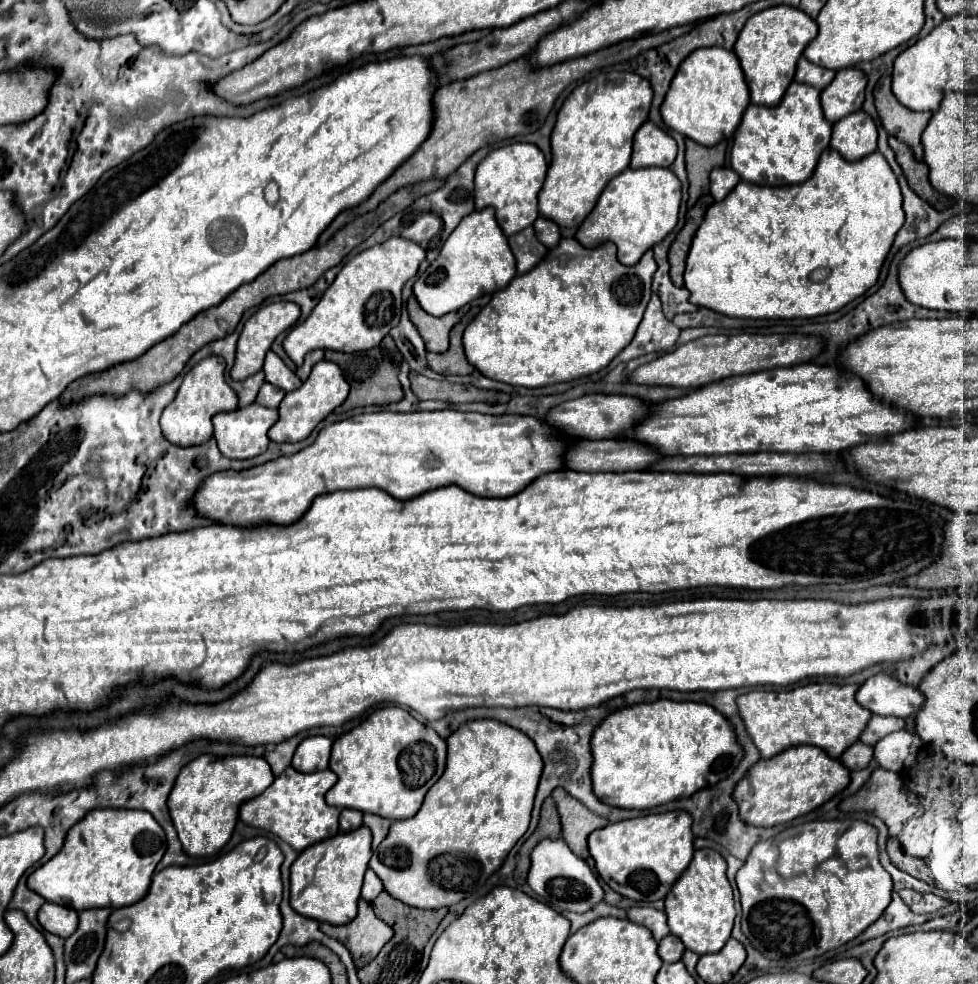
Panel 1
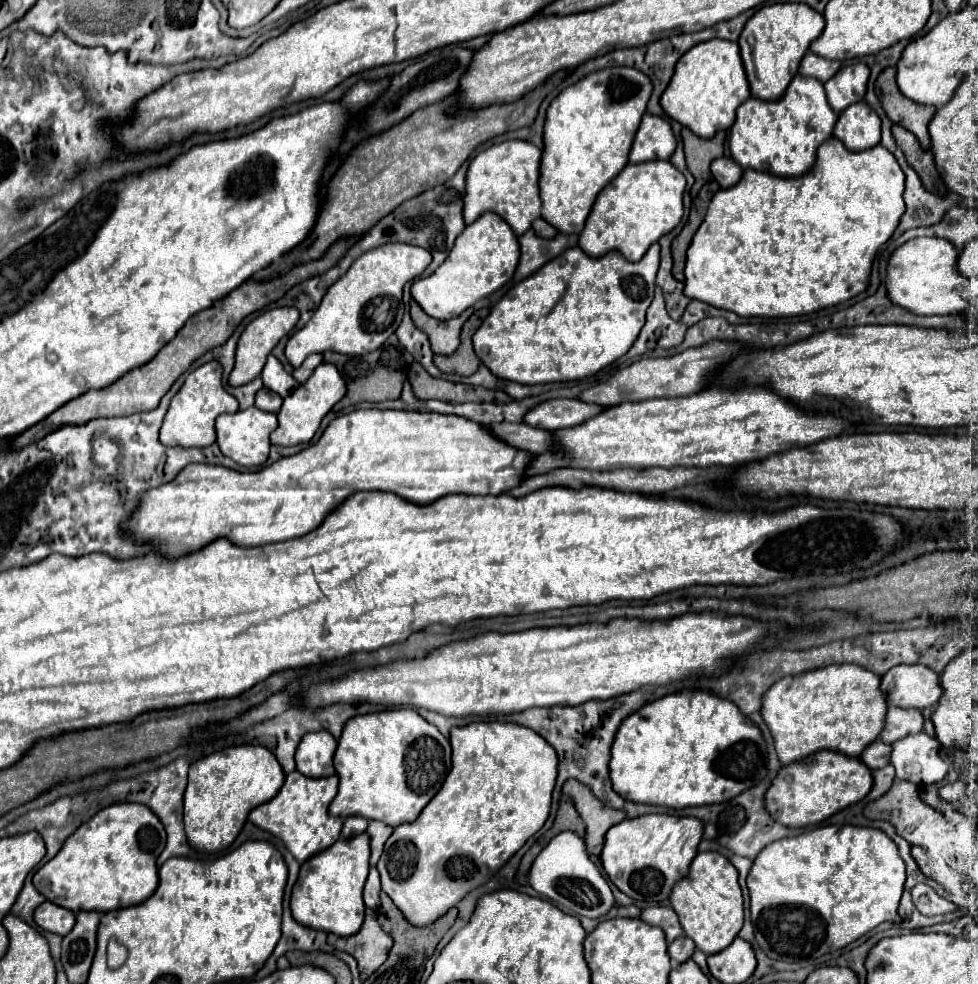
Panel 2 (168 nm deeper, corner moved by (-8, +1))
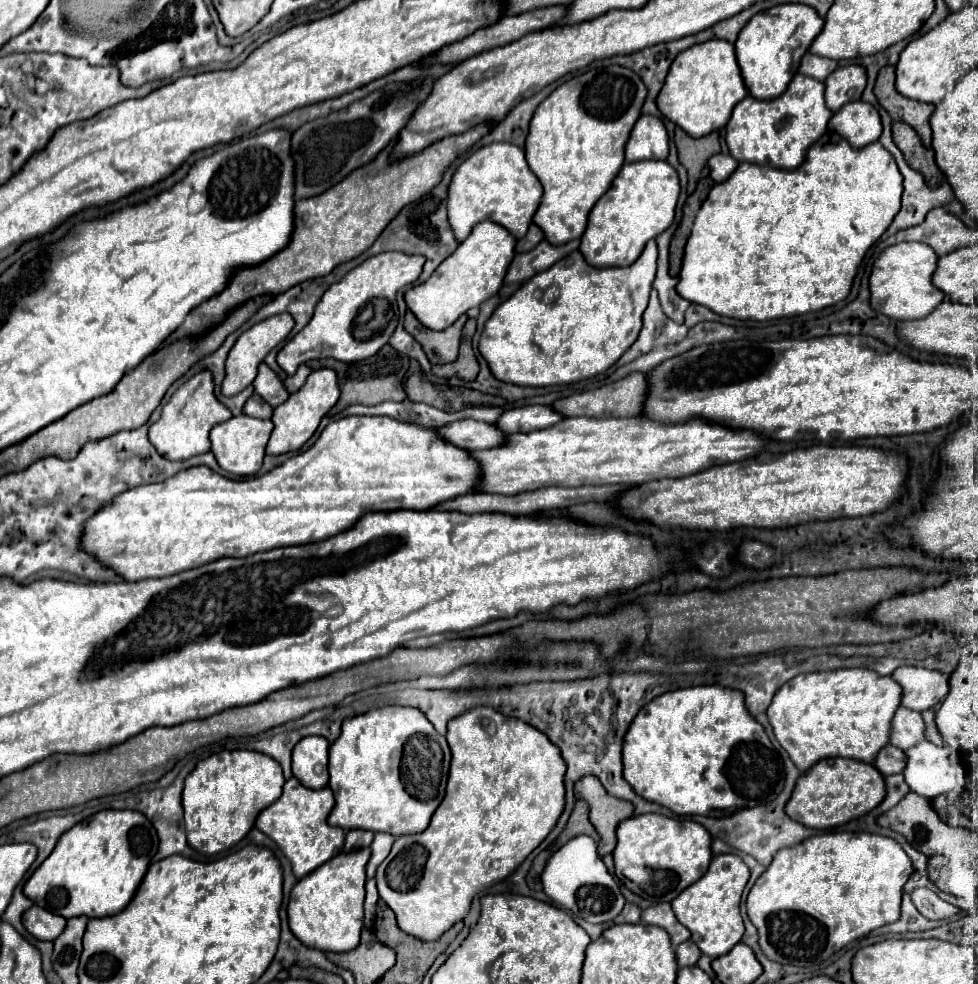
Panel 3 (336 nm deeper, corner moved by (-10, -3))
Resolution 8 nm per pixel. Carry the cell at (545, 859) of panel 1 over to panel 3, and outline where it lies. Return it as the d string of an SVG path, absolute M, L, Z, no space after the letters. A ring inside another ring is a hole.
M576 836L568 844L564 844L548 860L542 872L542 884L544 884L544 892L552 900L562 904L576 918L592 924L610 922L624 908L624 896L620 894L620 888L612 878L612 874L608 872L606 864L598 856L598 846L590 836Z

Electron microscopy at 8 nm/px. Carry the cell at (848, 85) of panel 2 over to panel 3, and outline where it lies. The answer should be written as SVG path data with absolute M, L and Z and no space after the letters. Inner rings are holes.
M848 64L836 68L832 76L824 82L824 100L832 112L838 112L844 104L860 100L866 86L866 70L860 64Z

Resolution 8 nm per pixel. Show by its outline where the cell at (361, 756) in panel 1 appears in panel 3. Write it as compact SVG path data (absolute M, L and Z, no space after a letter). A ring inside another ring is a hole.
M382 706L368 710L342 722L342 734L330 746L330 790L334 792L336 806L328 816L328 824L352 830L388 832L392 836L418 834L430 824L434 810L440 806L446 790L450 768L450 748L428 718L418 708L408 706Z

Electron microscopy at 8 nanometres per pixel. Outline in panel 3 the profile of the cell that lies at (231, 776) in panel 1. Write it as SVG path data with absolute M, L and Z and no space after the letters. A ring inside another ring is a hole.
M222 750L198 762L188 774L182 792L188 844L204 856L230 850L250 832L258 814L280 798L282 786L284 776L280 764L262 752Z

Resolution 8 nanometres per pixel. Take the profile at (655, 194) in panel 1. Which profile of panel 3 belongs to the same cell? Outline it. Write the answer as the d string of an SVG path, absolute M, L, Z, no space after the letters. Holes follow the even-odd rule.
M642 160L624 164L608 192L590 212L588 228L580 240L580 252L584 254L586 262L594 264L596 268L630 266L644 250L644 244L674 222L678 196L680 180L676 170L666 160Z

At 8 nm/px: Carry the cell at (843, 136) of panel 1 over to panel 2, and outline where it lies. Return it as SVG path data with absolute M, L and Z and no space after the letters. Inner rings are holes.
M858 102L838 116L834 136L852 152L862 152L880 144L880 118L866 104Z

